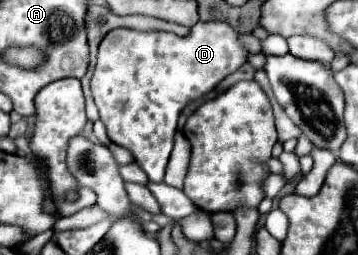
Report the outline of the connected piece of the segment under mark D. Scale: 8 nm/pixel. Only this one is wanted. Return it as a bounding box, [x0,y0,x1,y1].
[91,20,249,182]

